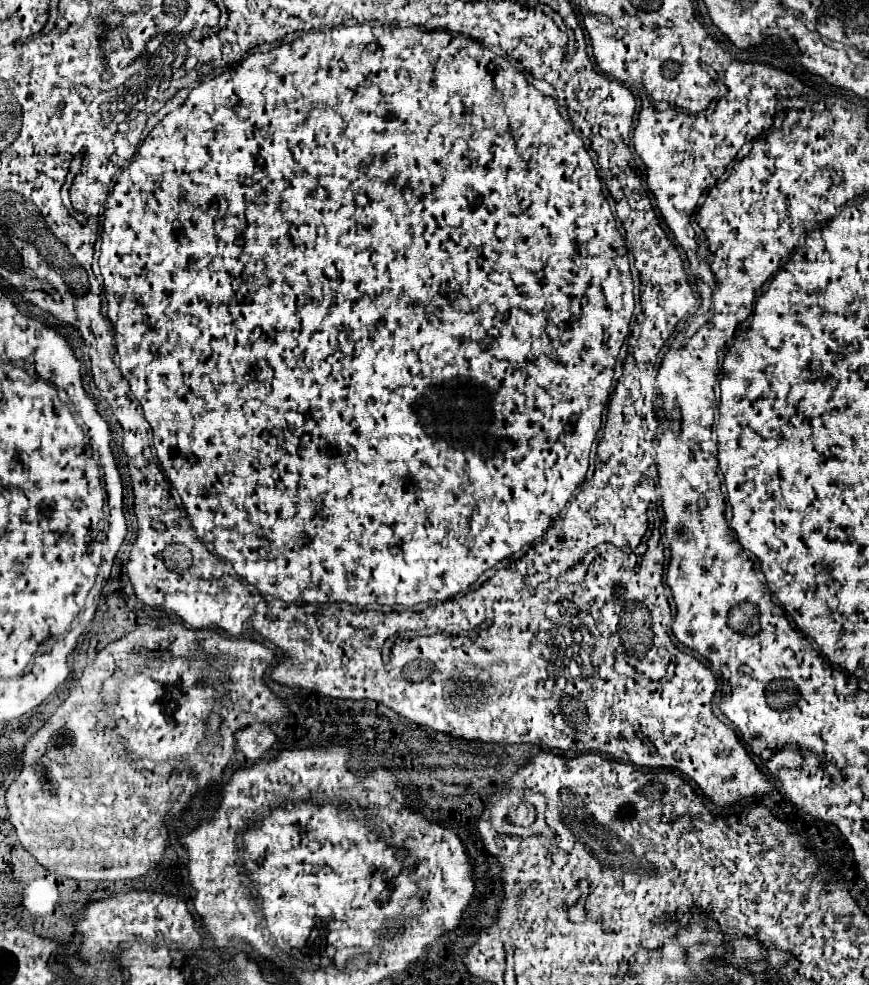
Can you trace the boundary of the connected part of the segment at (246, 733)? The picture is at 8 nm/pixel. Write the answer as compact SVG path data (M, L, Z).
M257 722L243 730L237 730L235 740L237 740L239 750L253 762L261 760L263 752L269 752L273 746L277 746L277 736L263 722Z

